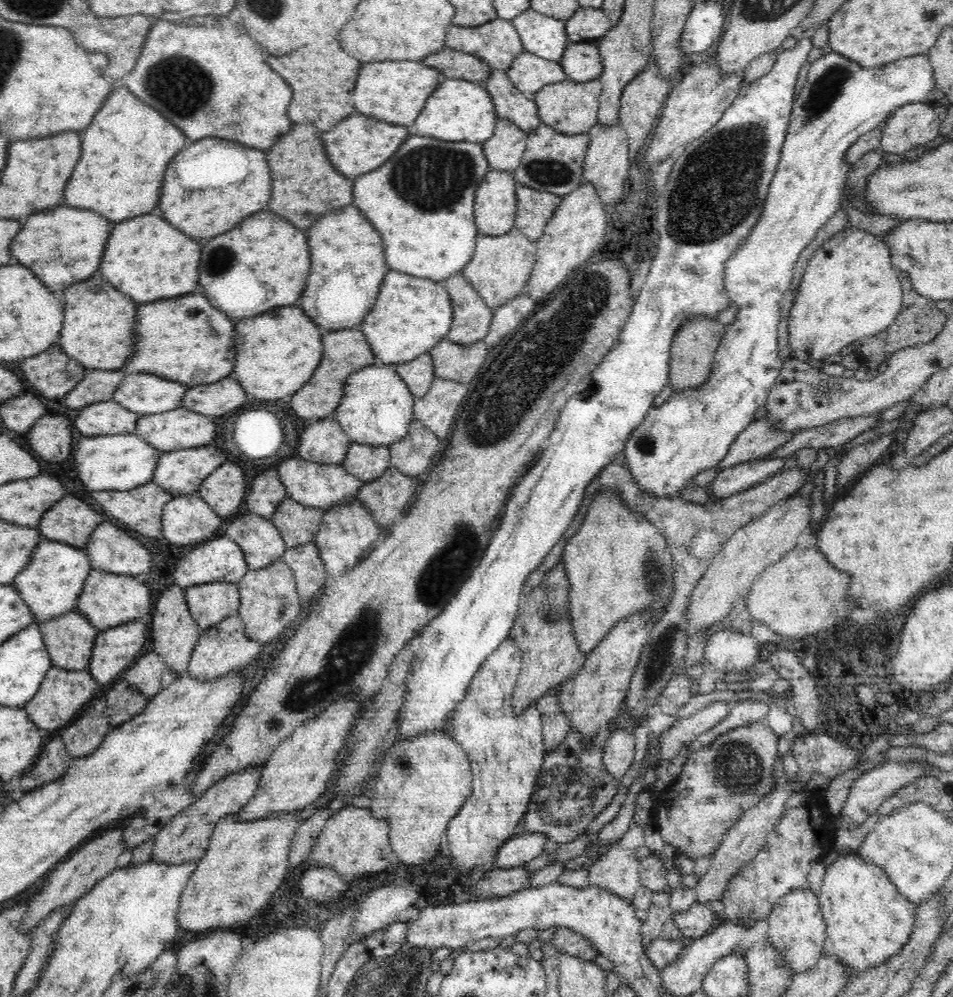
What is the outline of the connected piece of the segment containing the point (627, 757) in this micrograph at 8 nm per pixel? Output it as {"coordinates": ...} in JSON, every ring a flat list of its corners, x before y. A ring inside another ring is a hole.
{"coordinates":[[616,730,606,733,607,740,604,746,604,765,611,775,620,779,636,763,633,738,628,732]]}

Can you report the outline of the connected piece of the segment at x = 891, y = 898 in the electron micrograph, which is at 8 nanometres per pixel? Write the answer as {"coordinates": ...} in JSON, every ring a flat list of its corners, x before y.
{"coordinates":[[856,851,840,853,828,864,818,897,827,926,824,952,835,956,852,977,898,954,916,924,917,904,910,902,881,868,864,862]]}

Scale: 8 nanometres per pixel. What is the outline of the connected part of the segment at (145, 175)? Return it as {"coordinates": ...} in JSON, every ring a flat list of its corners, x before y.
{"coordinates":[[119,84,82,134,82,158,66,186,64,202,72,208,94,210,114,222,148,214,158,206,170,158,184,144,186,136,174,124]]}

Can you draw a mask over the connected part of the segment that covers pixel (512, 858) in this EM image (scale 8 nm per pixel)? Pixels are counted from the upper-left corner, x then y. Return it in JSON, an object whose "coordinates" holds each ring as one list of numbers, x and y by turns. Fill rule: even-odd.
{"coordinates":[[523,833,514,839,508,840,500,846,498,854,496,854,496,868,522,867,526,862,536,861,538,856,544,854,544,846,548,842,549,837,543,833]]}

